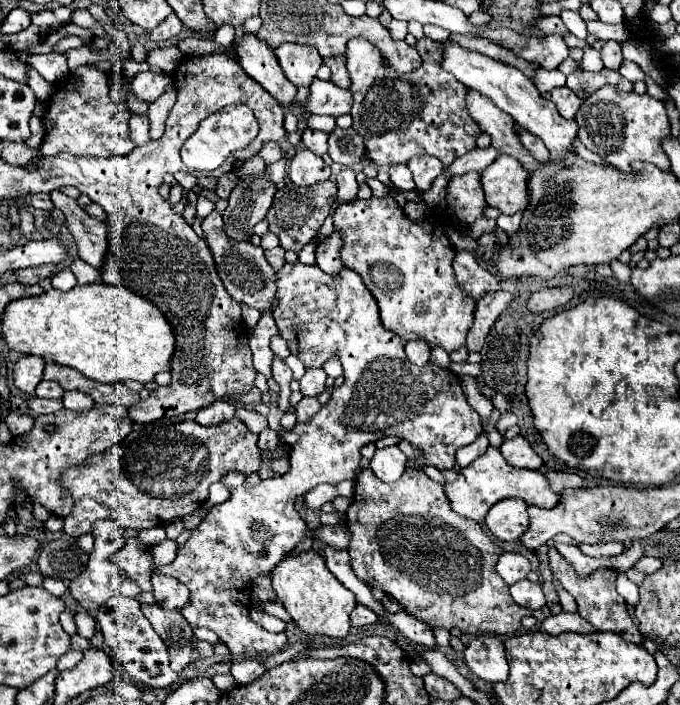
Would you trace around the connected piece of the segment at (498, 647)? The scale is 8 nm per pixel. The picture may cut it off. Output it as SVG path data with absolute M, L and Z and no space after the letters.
M476 636L464 650L468 668L482 680L494 684L508 678L508 662L504 644L498 636Z

